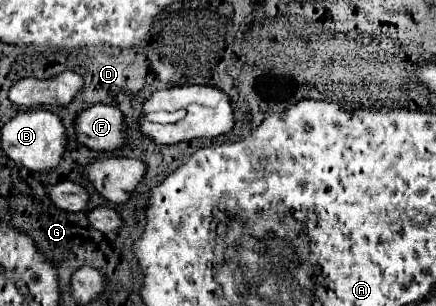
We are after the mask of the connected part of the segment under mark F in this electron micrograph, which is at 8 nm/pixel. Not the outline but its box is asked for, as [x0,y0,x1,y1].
[75,103,125,151]

